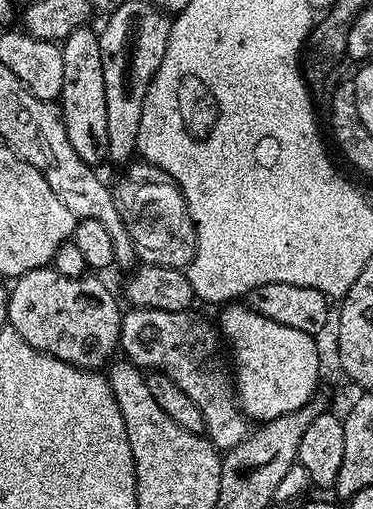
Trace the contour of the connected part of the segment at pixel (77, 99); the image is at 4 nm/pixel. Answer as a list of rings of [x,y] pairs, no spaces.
[[[91,27],[77,29],[61,43],[63,74],[57,108],[63,114],[69,144],[77,156],[92,167],[108,160],[109,131],[105,112],[105,74],[101,72],[101,47],[98,32]]]

